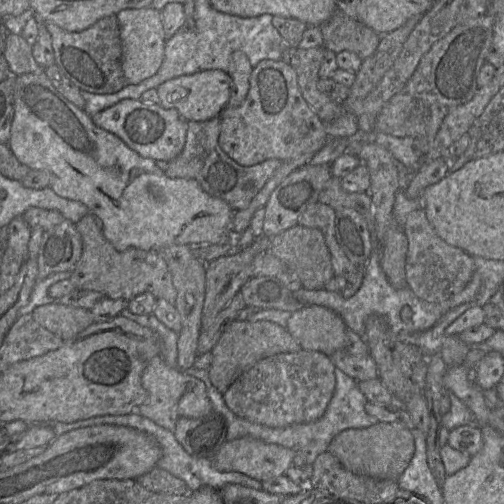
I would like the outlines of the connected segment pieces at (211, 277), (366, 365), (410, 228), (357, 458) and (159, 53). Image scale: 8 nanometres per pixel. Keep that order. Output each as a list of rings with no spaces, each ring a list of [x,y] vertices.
[[[262,235],[241,251],[220,257],[206,265],[206,291],[201,316],[202,330],[207,329],[214,322],[220,311],[226,307],[241,287],[252,278],[253,261],[257,255],[269,252],[271,238]]]
[[[345,348],[336,351],[330,356],[336,368],[359,381],[379,378],[378,368],[372,356],[353,356]]]
[[[423,208],[414,210],[407,216],[403,230],[408,239],[406,281],[413,293],[429,303],[445,302],[460,293],[473,276],[473,257],[441,239]]]
[[[378,421],[367,428],[340,432],[333,438],[327,451],[354,474],[397,481],[414,455],[414,438],[411,430],[406,427]]]
[[[152,6],[124,9],[117,14],[122,45],[122,69],[128,85],[139,84],[160,68],[165,51],[165,35],[161,12]]]

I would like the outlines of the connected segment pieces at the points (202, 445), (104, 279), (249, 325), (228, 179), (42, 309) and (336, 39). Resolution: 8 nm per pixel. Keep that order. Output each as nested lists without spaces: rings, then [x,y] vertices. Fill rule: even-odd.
[[[212,411],[196,419],[180,417],[173,435],[189,455],[211,459],[226,441],[226,432],[226,419]]]
[[[87,214],[75,223],[76,230],[82,238],[82,255],[70,275],[75,288],[100,292],[111,299],[131,300],[139,294],[149,292],[156,299],[164,299],[173,304],[177,291],[164,258],[158,251],[146,251],[128,248],[118,251],[104,237],[101,220],[93,214]]]
[[[247,319],[232,321],[211,350],[212,362],[208,368],[211,384],[224,393],[230,385],[246,370],[263,358],[280,353],[302,350],[285,327],[271,321],[251,322]]]
[[[220,118],[206,121],[188,121],[186,141],[182,152],[169,162],[164,172],[170,178],[196,180],[211,196],[228,203],[233,211],[245,209],[283,161],[269,159],[253,166],[242,166],[232,160],[220,147]]]
[[[59,302],[39,306],[31,314],[36,322],[63,341],[74,338],[94,322],[91,310]]]
[[[337,8],[332,16],[320,25],[323,46],[338,54],[342,51],[355,53],[361,60],[377,49],[381,35],[360,21],[349,17]]]

